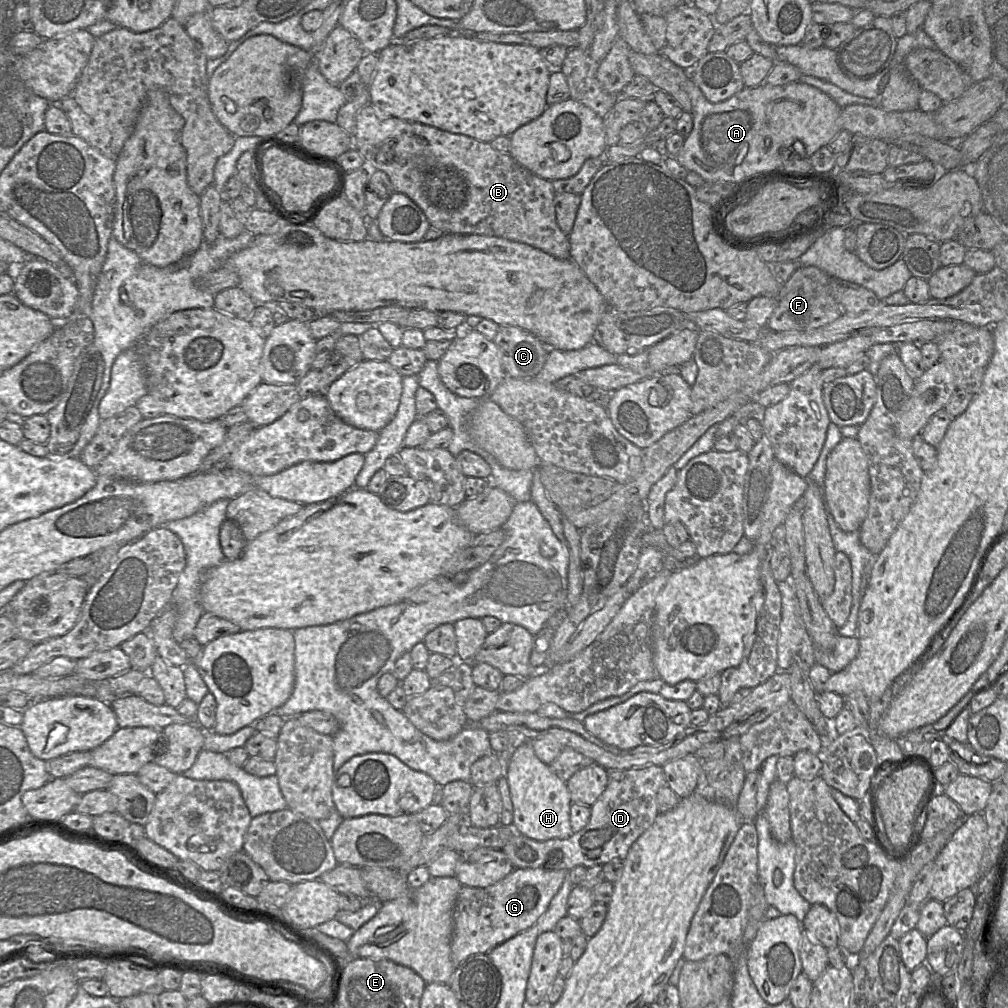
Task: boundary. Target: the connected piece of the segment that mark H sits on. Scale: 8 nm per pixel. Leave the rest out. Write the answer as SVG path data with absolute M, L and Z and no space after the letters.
M519 739L519 746L506 766L504 776L513 805L513 826L524 836L536 841L566 839L573 833L570 824L572 804L567 784L541 762L534 753L532 740Z

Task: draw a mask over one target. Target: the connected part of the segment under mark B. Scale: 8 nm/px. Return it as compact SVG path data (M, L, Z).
M371 103L362 108L357 114L353 147L356 148L363 158L375 169L385 172L391 181L394 192L400 192L408 196L423 211L431 227L440 230L443 234L480 234L497 236L528 244L557 259L571 259L568 235L563 233L556 221L553 202L556 193L553 189L552 182L533 174L521 166L509 152L497 151L489 143L478 141L466 135L455 134L433 126L417 122L407 122L390 115L384 115L371 105Z

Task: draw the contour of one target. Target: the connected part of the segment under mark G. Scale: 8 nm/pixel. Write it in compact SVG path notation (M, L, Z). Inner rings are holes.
M539 868L514 869L488 887L463 886L453 912L451 960L458 966L474 954L488 954L493 948L531 927L547 910L561 887L568 870Z

